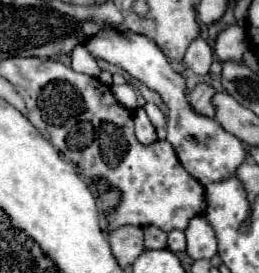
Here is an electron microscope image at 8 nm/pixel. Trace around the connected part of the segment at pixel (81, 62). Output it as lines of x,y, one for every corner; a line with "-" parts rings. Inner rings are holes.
77,46
77,50
73,50
71,68
77,72
83,72
83,74
89,74
93,78
97,78
101,74
101,68
99,68
95,56
91,56
85,46

